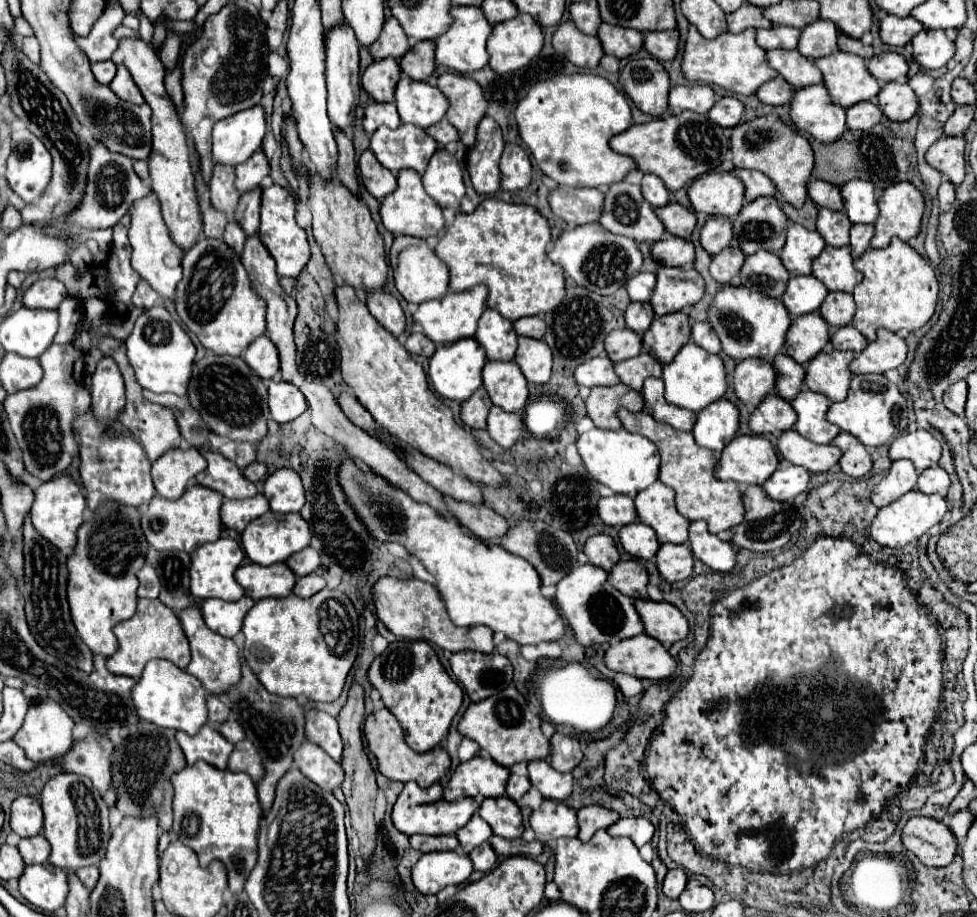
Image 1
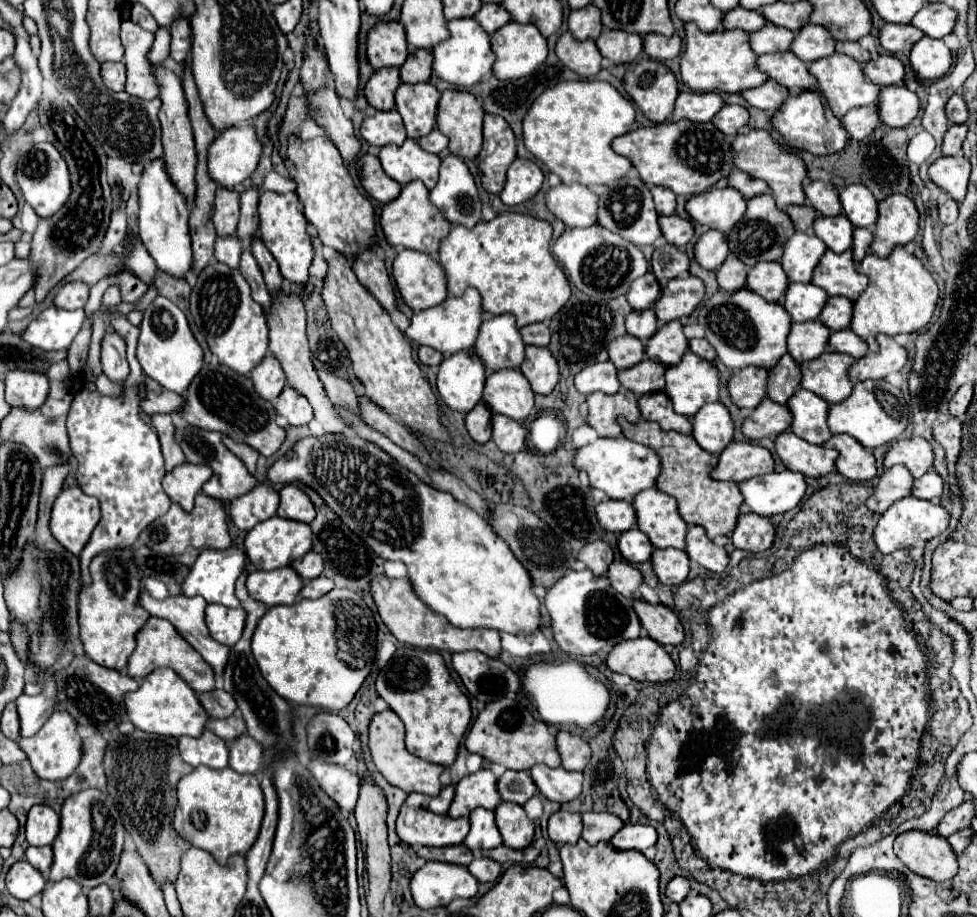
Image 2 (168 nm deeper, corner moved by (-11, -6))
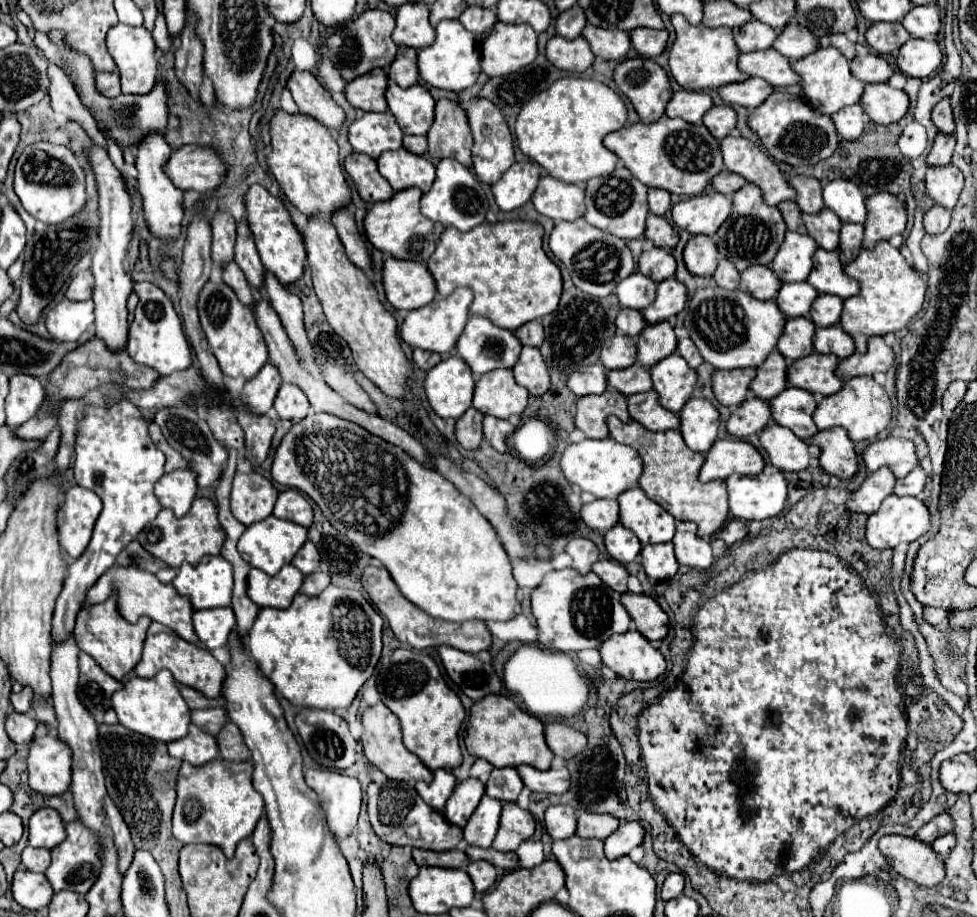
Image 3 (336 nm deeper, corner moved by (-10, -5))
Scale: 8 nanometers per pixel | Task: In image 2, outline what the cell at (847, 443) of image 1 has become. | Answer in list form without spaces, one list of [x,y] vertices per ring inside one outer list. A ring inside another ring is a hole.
[[[835,434],[825,442],[827,448],[835,448],[839,452],[835,460],[837,472],[851,482],[863,482],[877,476],[877,464],[871,452],[867,452],[855,438],[847,434]]]

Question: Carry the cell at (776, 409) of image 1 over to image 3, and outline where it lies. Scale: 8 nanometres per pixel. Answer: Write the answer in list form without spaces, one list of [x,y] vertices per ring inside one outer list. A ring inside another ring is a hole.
[[[748,397],[736,413],[728,419],[728,433],[738,439],[746,439],[754,433],[760,433],[770,425],[770,405],[758,397]]]

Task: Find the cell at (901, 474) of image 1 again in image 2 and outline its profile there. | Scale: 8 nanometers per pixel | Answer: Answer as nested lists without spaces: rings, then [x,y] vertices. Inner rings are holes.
[[[893,466],[879,476],[879,484],[875,492],[867,498],[867,508],[871,512],[883,514],[895,500],[911,494],[913,476],[903,466]]]

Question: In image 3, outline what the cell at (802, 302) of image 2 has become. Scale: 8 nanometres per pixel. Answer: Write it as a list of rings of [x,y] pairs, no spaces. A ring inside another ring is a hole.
[[[806,281],[784,283],[778,291],[776,303],[788,319],[790,317],[806,317],[810,313],[810,307],[812,307],[816,297],[818,297],[818,291]]]

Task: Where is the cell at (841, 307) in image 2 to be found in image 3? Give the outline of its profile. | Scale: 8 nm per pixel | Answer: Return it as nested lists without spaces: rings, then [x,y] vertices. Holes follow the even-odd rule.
[[[818,295],[814,307],[810,309],[810,319],[816,327],[832,327],[842,315],[842,299],[836,295]]]

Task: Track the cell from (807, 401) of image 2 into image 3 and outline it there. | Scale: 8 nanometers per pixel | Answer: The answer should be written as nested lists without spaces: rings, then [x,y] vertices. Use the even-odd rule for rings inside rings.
[[[788,387],[778,397],[770,399],[772,419],[782,427],[792,429],[800,439],[810,439],[818,433],[818,427],[812,421],[812,413],[816,405],[818,403],[814,395],[798,387]]]

